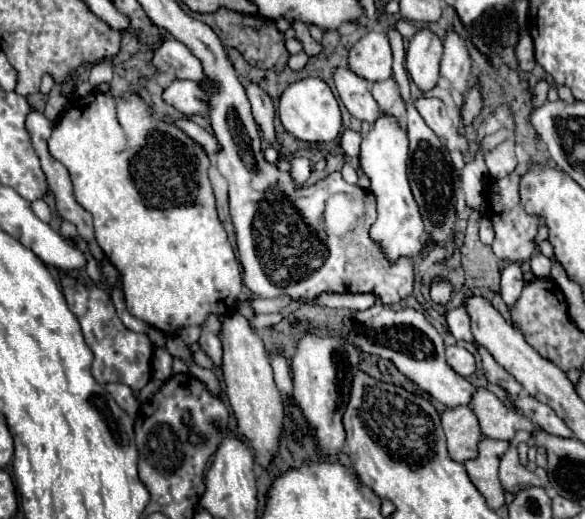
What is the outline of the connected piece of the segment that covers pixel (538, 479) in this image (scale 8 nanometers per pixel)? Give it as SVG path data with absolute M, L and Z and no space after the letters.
M509 447L505 451L505 455L501 457L499 479L501 479L501 485L509 493L515 493L517 489L523 489L523 487L529 487L529 485L539 485L539 487L547 487L549 485L545 469L529 471L525 465L519 463L515 447Z

